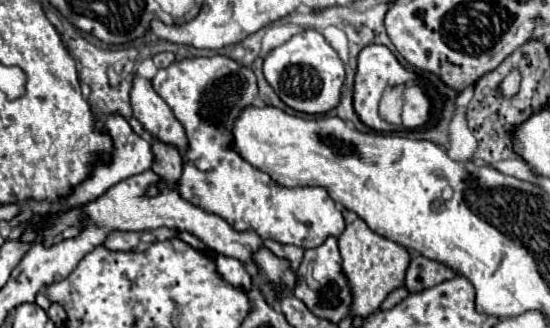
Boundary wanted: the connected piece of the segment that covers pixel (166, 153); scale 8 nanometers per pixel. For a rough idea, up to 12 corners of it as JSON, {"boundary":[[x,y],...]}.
{"boundary":[[151,140],[151,170],[175,184],[183,170],[179,150]]}

